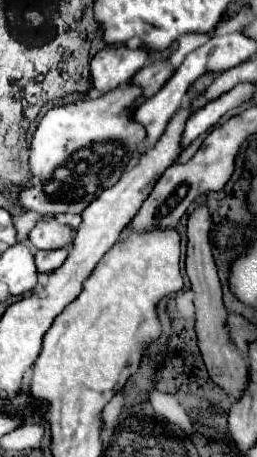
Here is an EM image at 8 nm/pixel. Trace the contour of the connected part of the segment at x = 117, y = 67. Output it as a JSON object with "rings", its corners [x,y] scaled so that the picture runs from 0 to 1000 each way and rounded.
{"rings":[[[397,107],[350,133],[358,195],[374,208],[405,208],[444,190],[490,186],[529,155],[560,147],[576,116],[560,107],[475,107],[467,116],[444,107]]]}

